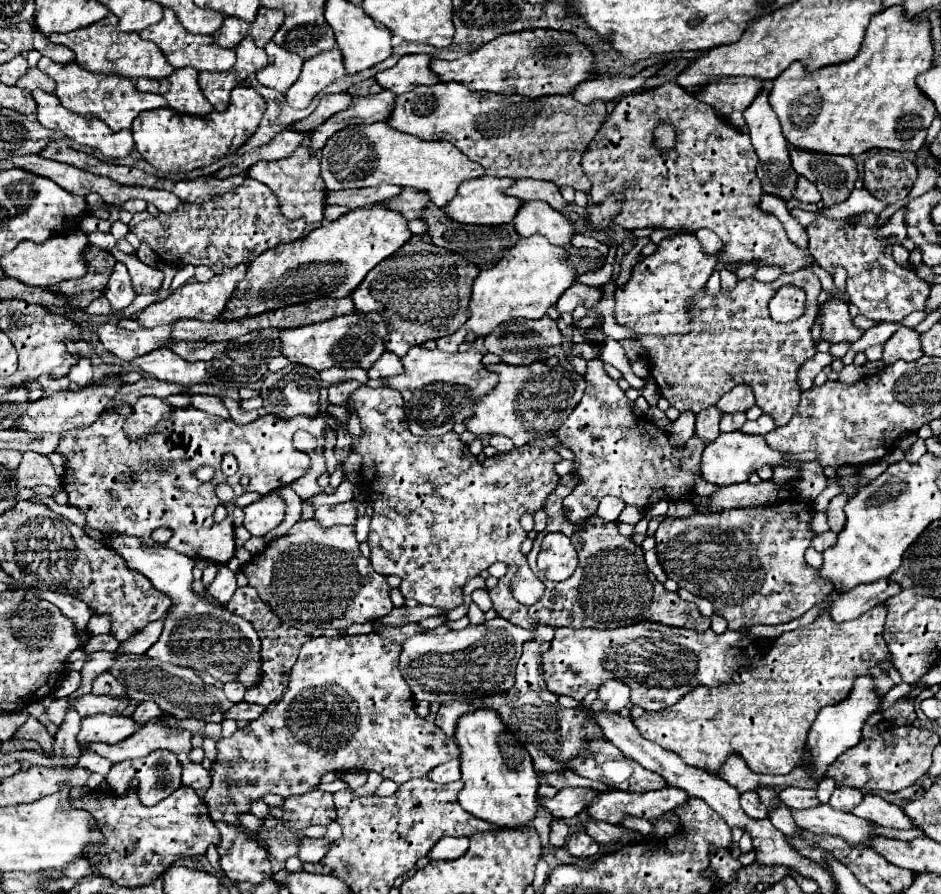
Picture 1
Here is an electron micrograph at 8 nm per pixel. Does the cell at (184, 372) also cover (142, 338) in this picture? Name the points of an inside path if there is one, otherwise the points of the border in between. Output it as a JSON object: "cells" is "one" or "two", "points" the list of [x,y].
{"cells":"two","points":[[130,362],[133,359],[142,357],[143,355],[146,355],[147,353],[154,351],[156,348],[170,346]]}

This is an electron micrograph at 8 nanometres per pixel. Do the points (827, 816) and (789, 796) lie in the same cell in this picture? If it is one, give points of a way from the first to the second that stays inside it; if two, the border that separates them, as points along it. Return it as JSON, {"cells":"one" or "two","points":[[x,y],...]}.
{"cells":"two","points":[[792,810],[801,810],[815,807],[815,805],[819,805],[820,802]]}

